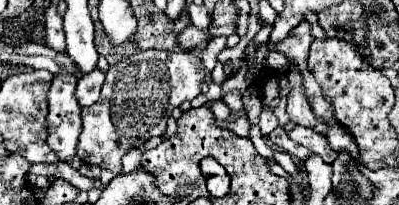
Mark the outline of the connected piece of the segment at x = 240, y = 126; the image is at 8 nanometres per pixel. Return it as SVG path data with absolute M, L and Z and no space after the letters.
M241 117L235 121L229 121L228 123L216 119L216 125L234 132L236 135L239 135L239 137L249 137L250 123L247 117Z

